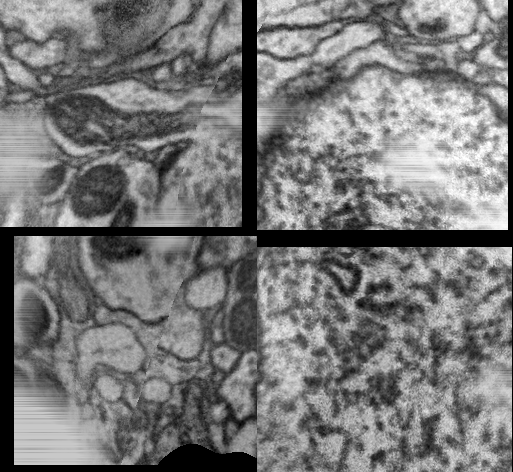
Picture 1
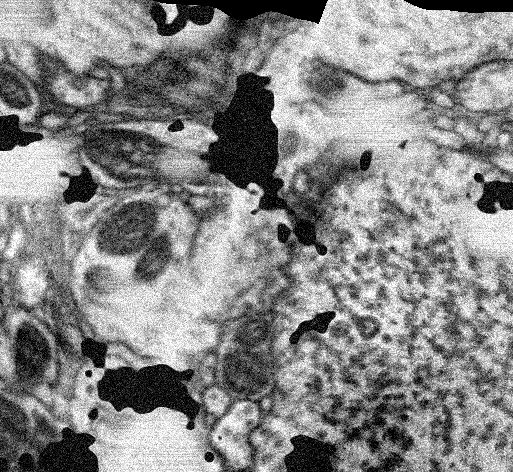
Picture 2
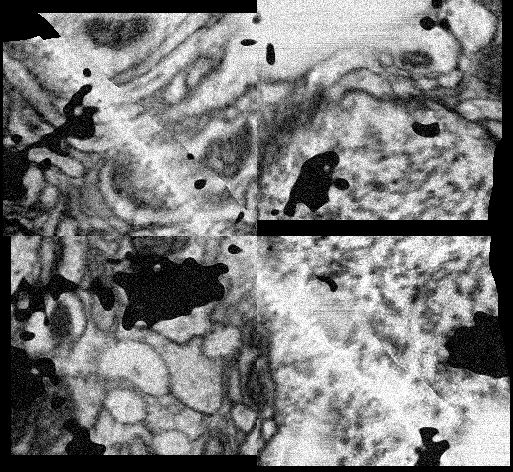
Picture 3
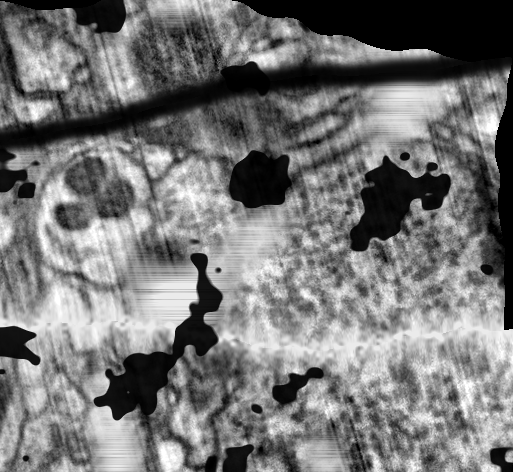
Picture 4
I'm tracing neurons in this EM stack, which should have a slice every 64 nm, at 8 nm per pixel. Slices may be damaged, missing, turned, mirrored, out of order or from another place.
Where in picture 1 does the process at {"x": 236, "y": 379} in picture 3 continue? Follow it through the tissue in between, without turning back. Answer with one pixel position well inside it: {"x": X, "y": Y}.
{"x": 216, "y": 330}

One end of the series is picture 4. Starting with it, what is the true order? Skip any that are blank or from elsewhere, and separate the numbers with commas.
4, 2, 1, 3

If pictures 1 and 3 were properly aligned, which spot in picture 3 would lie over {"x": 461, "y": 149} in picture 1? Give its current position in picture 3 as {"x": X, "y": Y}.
{"x": 454, "y": 173}

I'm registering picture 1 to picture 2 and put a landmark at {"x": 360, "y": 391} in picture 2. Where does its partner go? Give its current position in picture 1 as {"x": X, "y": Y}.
{"x": 345, "y": 354}

